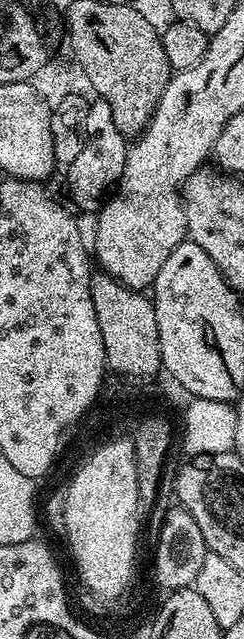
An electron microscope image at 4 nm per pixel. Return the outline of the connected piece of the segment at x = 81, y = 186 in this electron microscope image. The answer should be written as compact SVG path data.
M101 99L91 100L88 107L88 131L84 151L80 151L76 163L65 166L64 169L66 185L70 188L70 197L84 212L90 215L97 214L104 204L104 198L117 186L124 171L127 148L128 139L116 127L108 103Z

